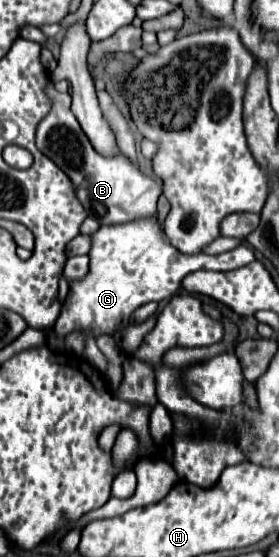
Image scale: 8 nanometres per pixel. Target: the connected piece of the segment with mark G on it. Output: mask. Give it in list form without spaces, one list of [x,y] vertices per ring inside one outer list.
[[[157,213],[151,217],[141,217],[119,225],[103,225],[97,233],[91,235],[91,239],[89,235],[79,234],[65,249],[67,257],[89,252],[91,265],[89,265],[89,275],[83,281],[71,283],[67,303],[53,327],[57,337],[65,337],[75,329],[85,329],[91,335],[115,333],[117,329],[127,327],[129,317],[137,307],[149,301],[171,299],[179,291],[181,281],[187,273],[197,269],[231,271],[255,261],[255,251],[249,245],[239,245],[237,249],[221,255],[207,255],[207,253],[195,257],[181,255],[169,243]]]

